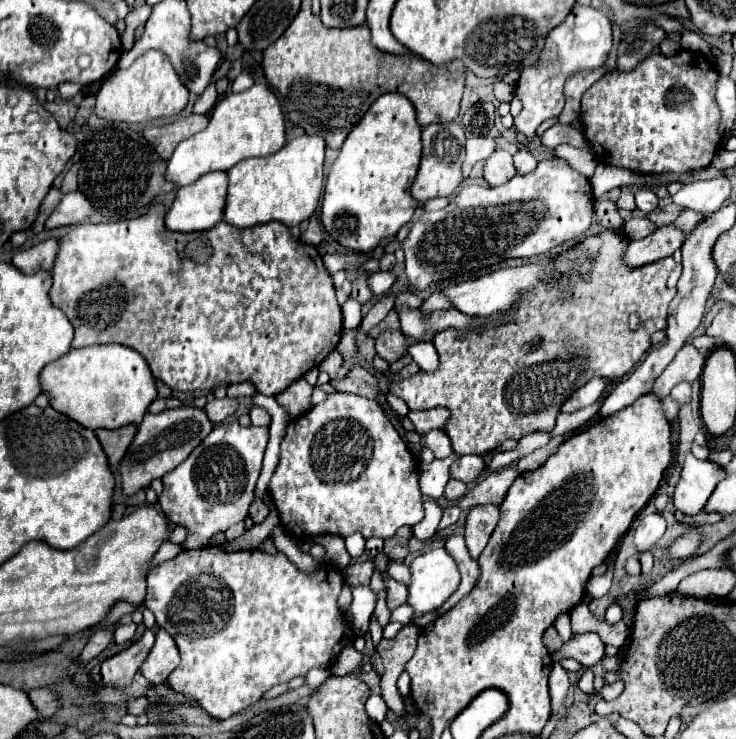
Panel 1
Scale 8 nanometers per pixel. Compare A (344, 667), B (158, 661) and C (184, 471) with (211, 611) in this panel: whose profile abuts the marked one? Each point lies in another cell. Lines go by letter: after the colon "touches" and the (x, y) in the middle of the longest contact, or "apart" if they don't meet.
A: touches (339, 654)
B: touches (177, 649)
C: touches (194, 549)

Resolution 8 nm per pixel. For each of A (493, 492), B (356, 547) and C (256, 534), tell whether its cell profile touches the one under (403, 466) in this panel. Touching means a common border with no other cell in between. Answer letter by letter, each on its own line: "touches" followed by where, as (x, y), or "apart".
A: apart
B: touches (356, 532)
C: touches (277, 510)

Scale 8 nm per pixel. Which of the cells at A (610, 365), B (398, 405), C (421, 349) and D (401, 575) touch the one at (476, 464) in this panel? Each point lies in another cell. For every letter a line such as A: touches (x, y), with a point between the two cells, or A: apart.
A: touches (470, 454)
B: apart
C: apart
D: apart

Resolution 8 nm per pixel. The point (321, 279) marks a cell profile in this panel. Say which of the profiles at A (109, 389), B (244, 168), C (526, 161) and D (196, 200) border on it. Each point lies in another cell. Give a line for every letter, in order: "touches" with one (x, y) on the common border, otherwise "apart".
A: touches (126, 346)
B: touches (256, 224)
C: apart
D: touches (186, 232)

